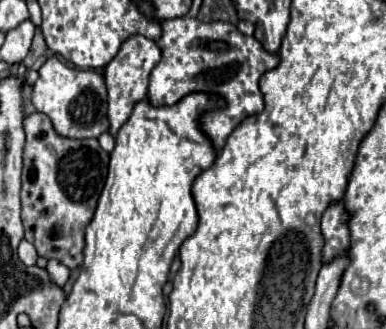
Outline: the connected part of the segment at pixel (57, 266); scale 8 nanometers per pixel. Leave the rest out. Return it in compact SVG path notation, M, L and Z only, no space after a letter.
M51 259L49 263L47 263L47 271L51 273L51 277L53 277L53 281L57 283L57 285L65 285L65 281L69 279L69 275L71 275L71 269L69 267L65 267L61 261L57 261L57 259Z

